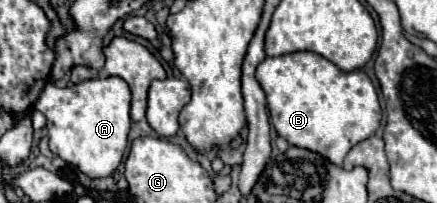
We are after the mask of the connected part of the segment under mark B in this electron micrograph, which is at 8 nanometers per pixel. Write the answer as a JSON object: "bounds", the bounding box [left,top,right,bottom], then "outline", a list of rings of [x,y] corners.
{"bounds":[256,51,382,167],"outline":[[[300,51],[266,57],[256,69],[256,79],[266,93],[270,123],[276,133],[294,147],[314,151],[338,167],[348,151],[374,135],[380,125],[382,109],[370,77],[364,71],[344,73],[318,53]]]}

